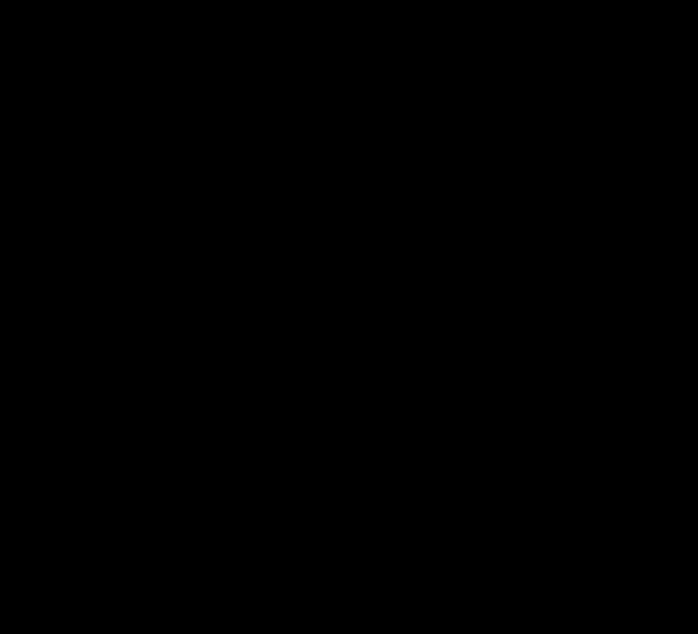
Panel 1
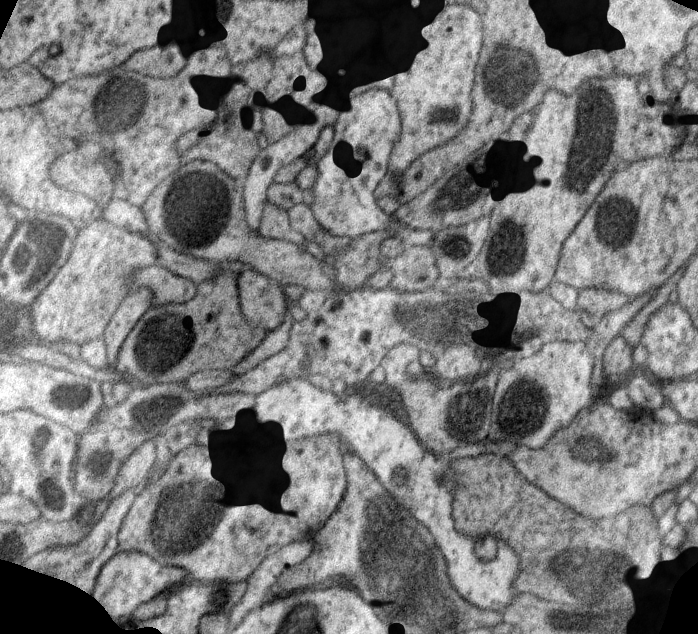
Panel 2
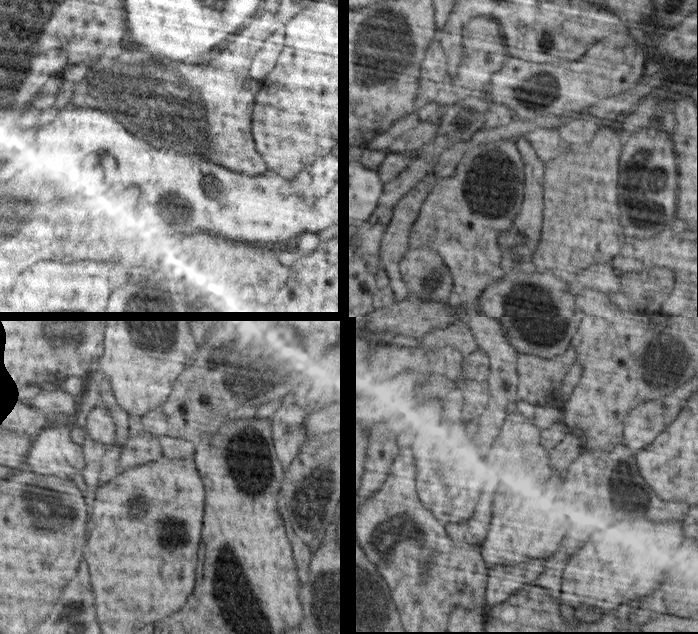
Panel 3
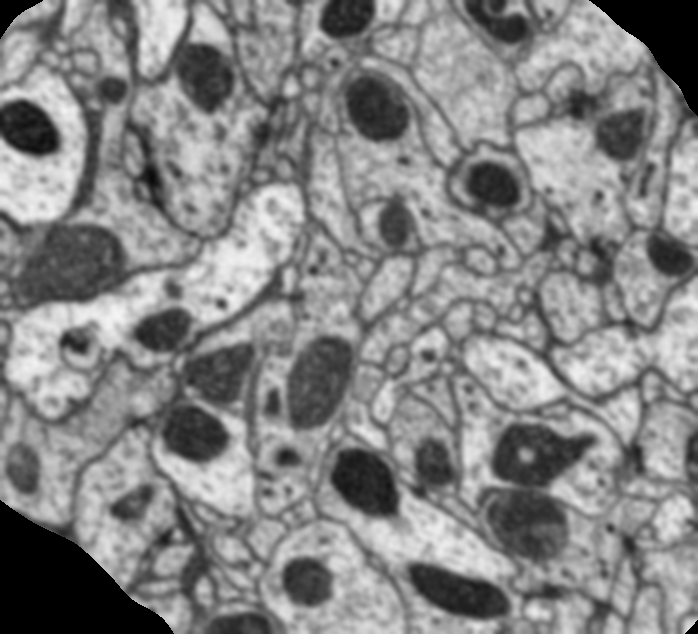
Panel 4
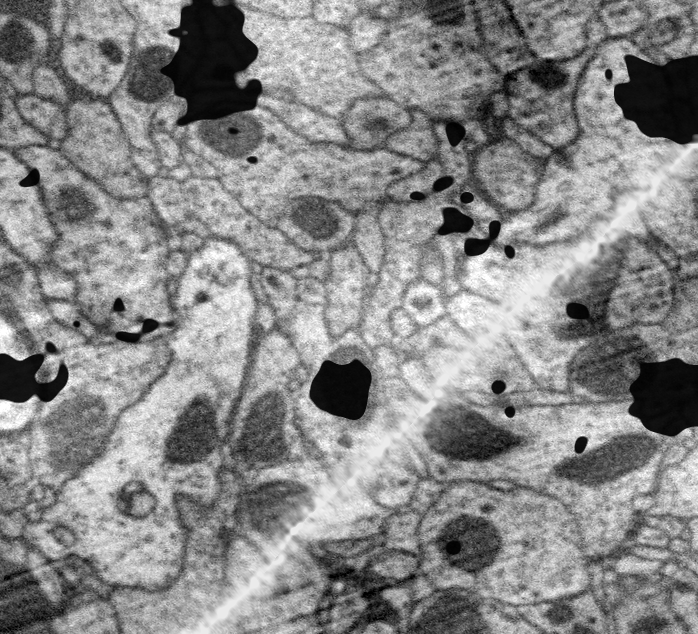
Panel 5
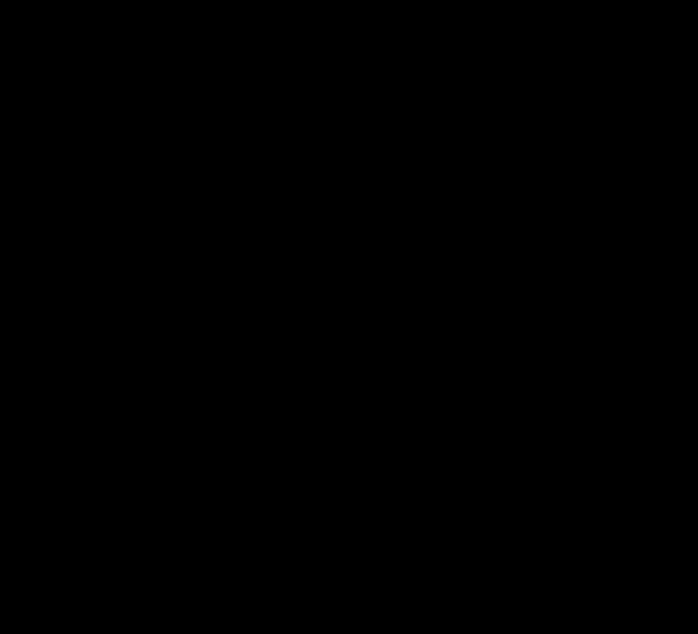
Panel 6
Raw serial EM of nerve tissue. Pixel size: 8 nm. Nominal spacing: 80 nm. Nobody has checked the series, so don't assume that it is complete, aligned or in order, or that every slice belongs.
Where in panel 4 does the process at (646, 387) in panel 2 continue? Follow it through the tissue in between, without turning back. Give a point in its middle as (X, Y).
(171, 559)

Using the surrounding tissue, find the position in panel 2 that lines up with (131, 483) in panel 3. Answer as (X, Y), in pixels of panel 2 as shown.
(615, 293)

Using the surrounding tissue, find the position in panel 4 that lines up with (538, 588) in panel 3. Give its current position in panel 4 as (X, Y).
(658, 406)

